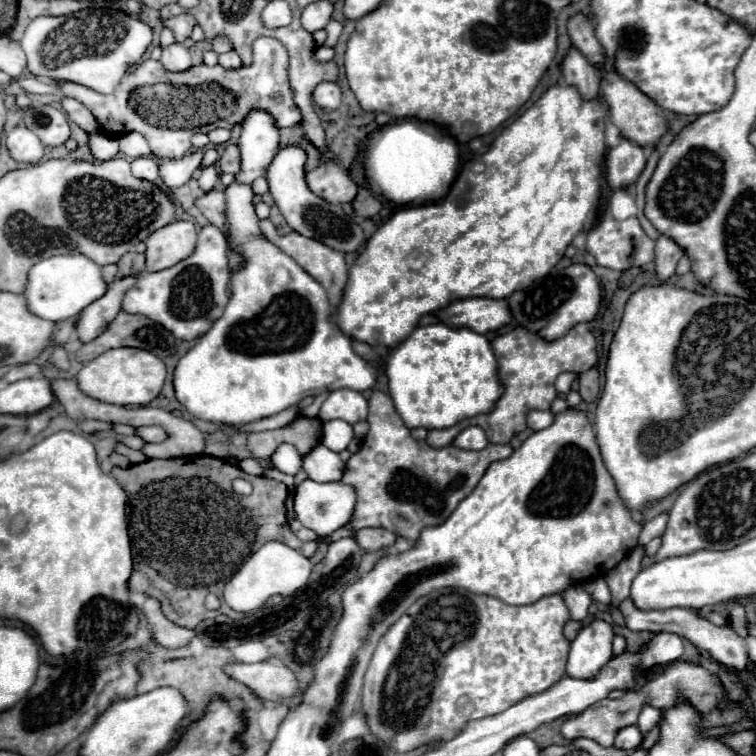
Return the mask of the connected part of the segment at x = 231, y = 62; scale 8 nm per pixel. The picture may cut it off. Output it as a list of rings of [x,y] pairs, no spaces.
[[[227,51],[227,53],[219,55],[219,65],[225,69],[237,69],[237,67],[241,67],[241,59],[237,57],[235,51]]]

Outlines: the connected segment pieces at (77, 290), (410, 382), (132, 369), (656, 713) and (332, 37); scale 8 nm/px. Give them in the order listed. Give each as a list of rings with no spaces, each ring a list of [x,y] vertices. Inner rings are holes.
[[[67,253],[67,255],[53,255],[29,269],[27,285],[23,291],[27,309],[47,321],[59,323],[71,317],[77,317],[87,305],[97,301],[107,293],[107,283],[101,275],[101,265],[91,261],[81,253]]]
[[[431,323],[417,327],[405,341],[401,341],[385,359],[385,373],[389,379],[389,395],[397,413],[409,425],[409,429],[445,429],[465,417],[487,413],[489,405],[497,401],[501,385],[497,385],[497,361],[493,357],[489,341],[471,329],[451,329],[443,323]]]
[[[109,349],[95,357],[93,361],[85,363],[83,369],[77,373],[79,389],[97,401],[113,403],[113,405],[147,405],[153,401],[167,377],[167,369],[159,357],[153,353],[145,353],[143,349]]]
[[[643,705],[641,713],[639,713],[639,719],[637,719],[637,727],[639,731],[643,733],[643,737],[661,721],[661,709],[657,707],[651,707],[651,705]]]
[[[333,19],[333,21],[325,27],[325,31],[327,31],[327,41],[325,41],[325,45],[335,45],[337,39],[339,39],[339,35],[341,35],[341,31],[343,31],[343,23]]]

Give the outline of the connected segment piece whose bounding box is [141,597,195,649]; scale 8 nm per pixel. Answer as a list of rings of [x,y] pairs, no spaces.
[[[147,599],[145,605],[141,607],[141,613],[147,619],[147,627],[149,633],[153,637],[153,641],[161,647],[167,649],[177,649],[177,647],[185,647],[189,645],[189,641],[195,637],[195,633],[191,629],[179,627],[175,623],[171,623],[163,613],[161,613],[161,605],[157,599]]]

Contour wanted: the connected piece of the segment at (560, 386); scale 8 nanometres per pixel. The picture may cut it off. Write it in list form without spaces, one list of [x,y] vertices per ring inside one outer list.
[[[561,373],[561,375],[557,377],[557,381],[555,381],[555,389],[557,389],[559,393],[567,393],[567,391],[571,389],[573,379],[575,379],[575,373]]]

